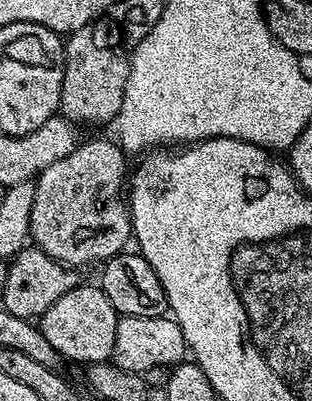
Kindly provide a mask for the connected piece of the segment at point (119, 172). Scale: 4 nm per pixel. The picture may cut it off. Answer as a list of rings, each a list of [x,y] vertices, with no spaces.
[[[116,139],[89,140],[78,143],[67,158],[59,158],[59,162],[51,162],[47,170],[37,177],[33,189],[35,202],[31,202],[31,222],[29,223],[29,240],[51,258],[55,258],[74,270],[81,270],[84,264],[100,265],[116,256],[130,243],[133,235],[133,223],[129,217],[127,203],[127,153]]]

